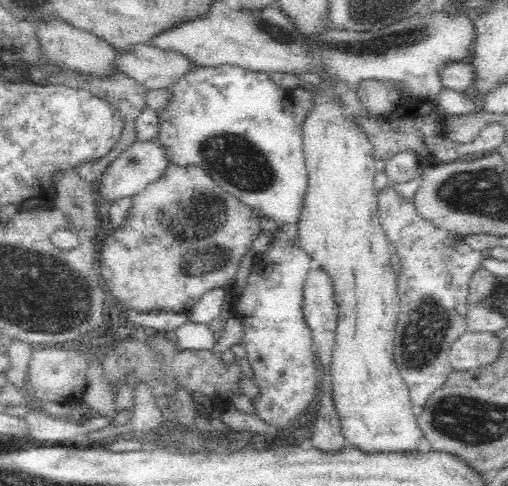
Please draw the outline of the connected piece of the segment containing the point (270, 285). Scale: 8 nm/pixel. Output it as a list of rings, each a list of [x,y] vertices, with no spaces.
[[[279,233],[272,237],[273,247],[269,253],[255,258],[249,285],[237,305],[237,317],[245,320],[245,337],[241,344],[247,349],[247,361],[263,390],[263,399],[253,401],[257,417],[288,430],[289,425],[296,425],[300,414],[307,411],[317,387],[311,336],[301,314],[303,281],[310,271],[307,267],[311,259],[299,248],[297,241],[289,242]]]

